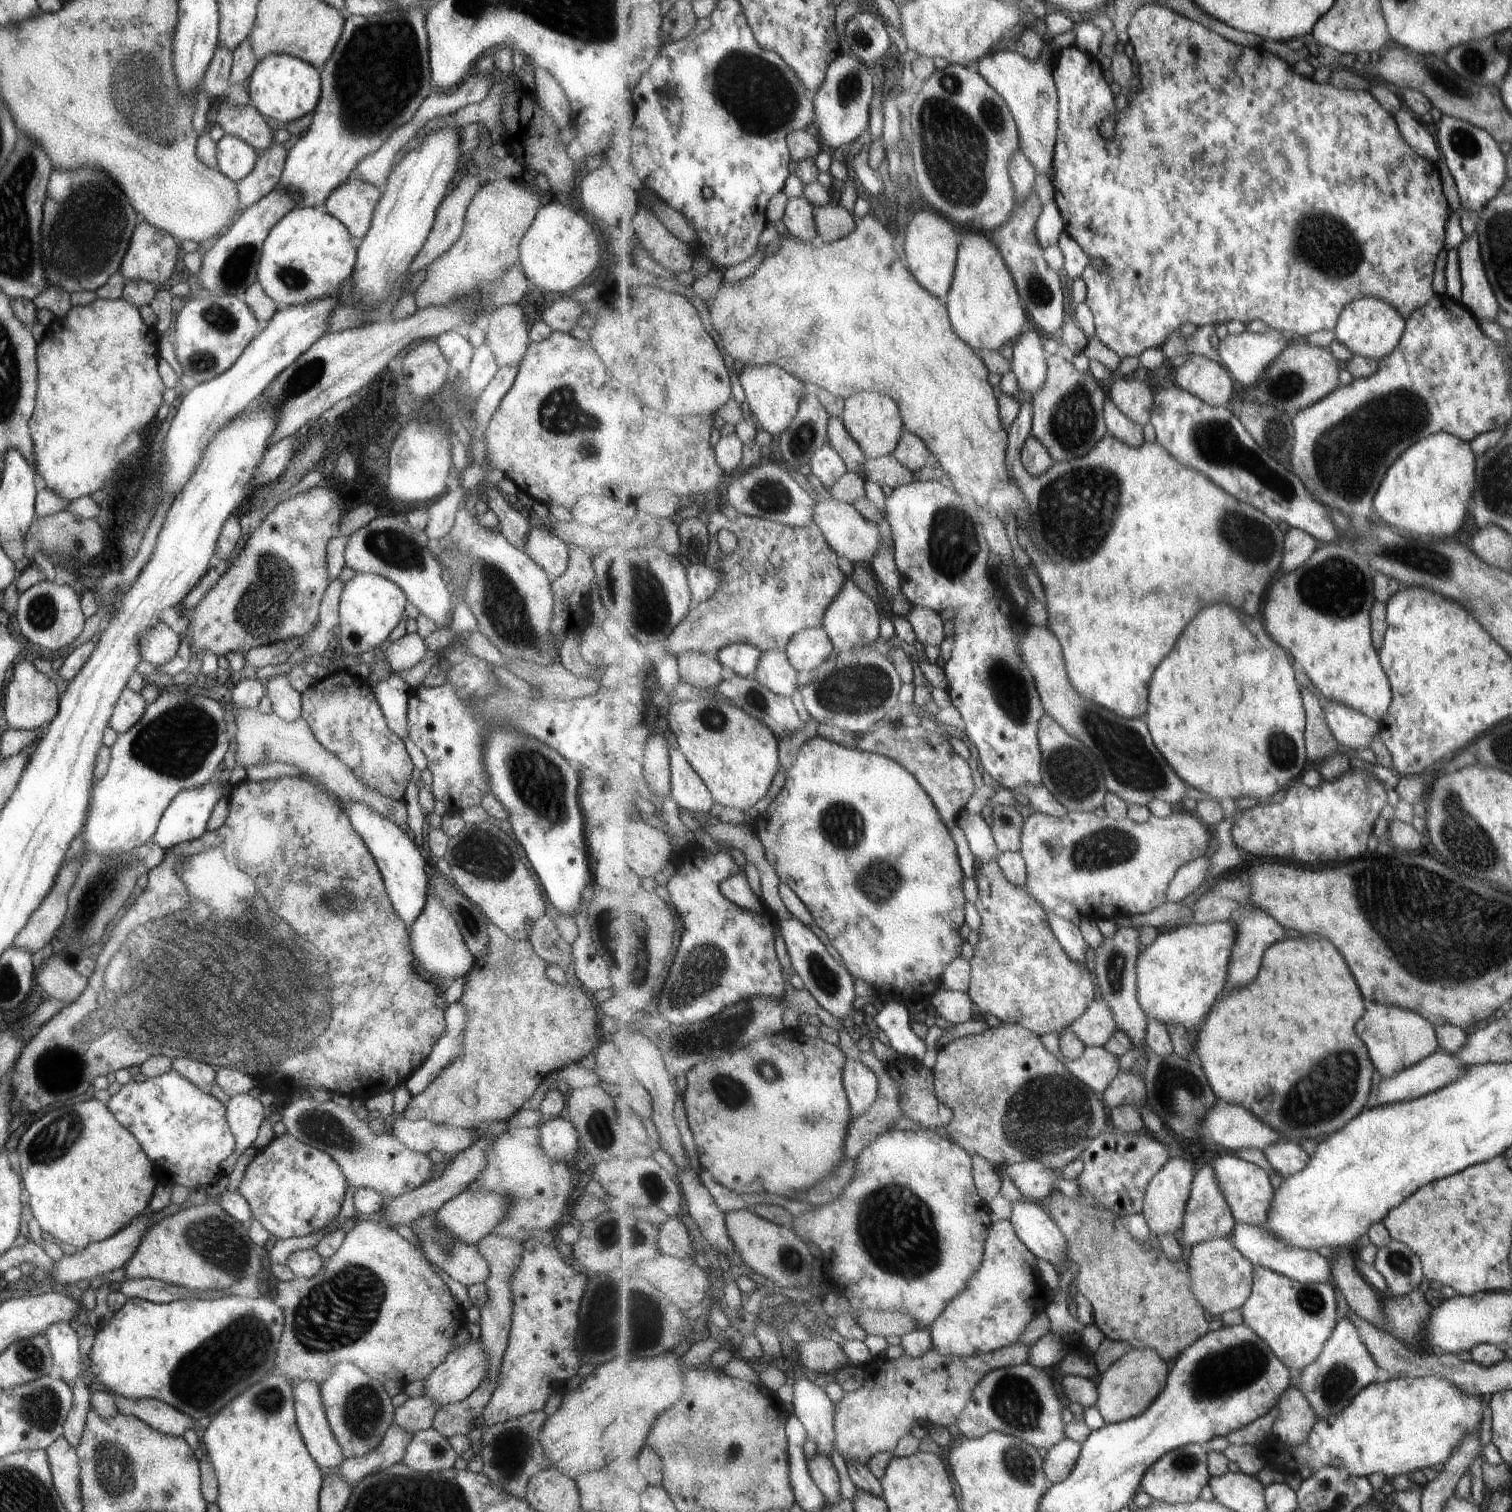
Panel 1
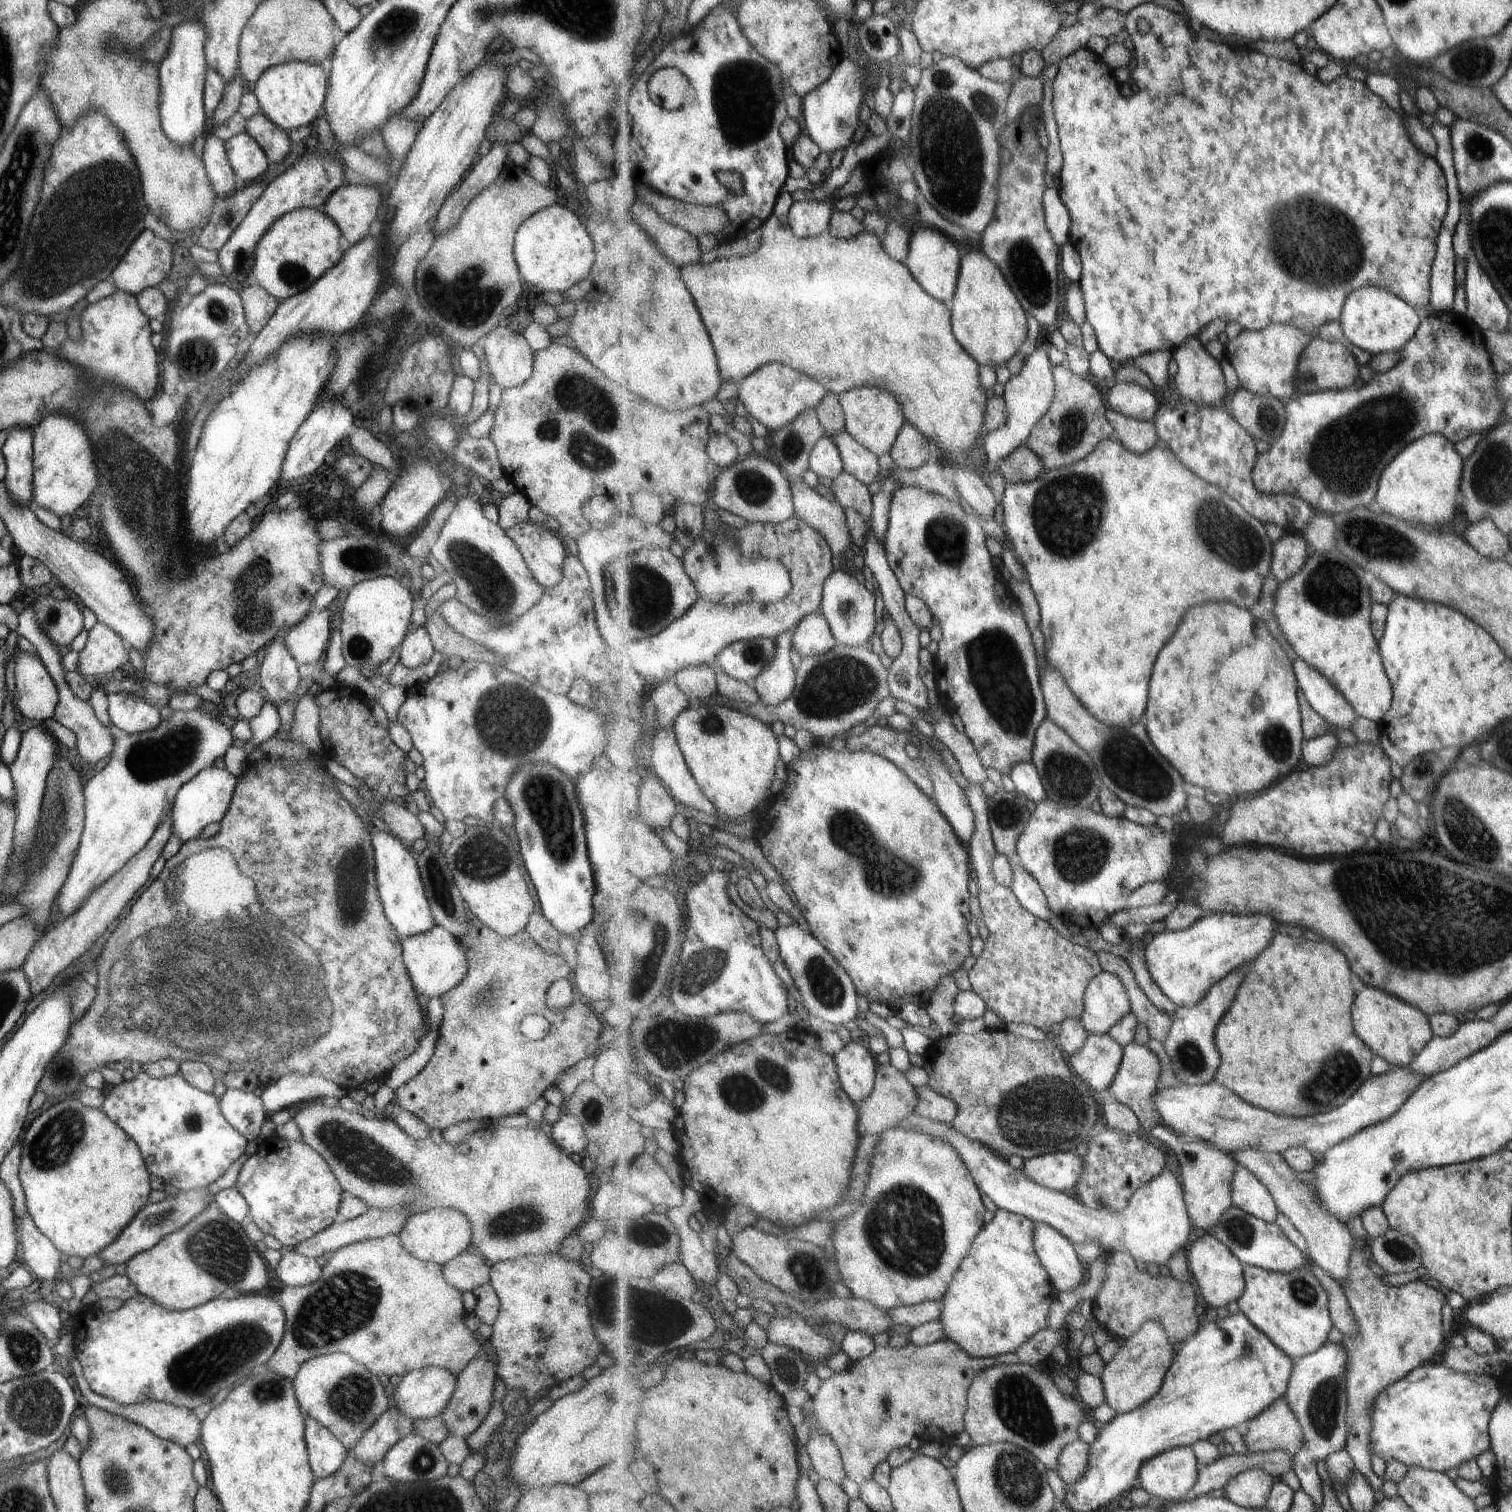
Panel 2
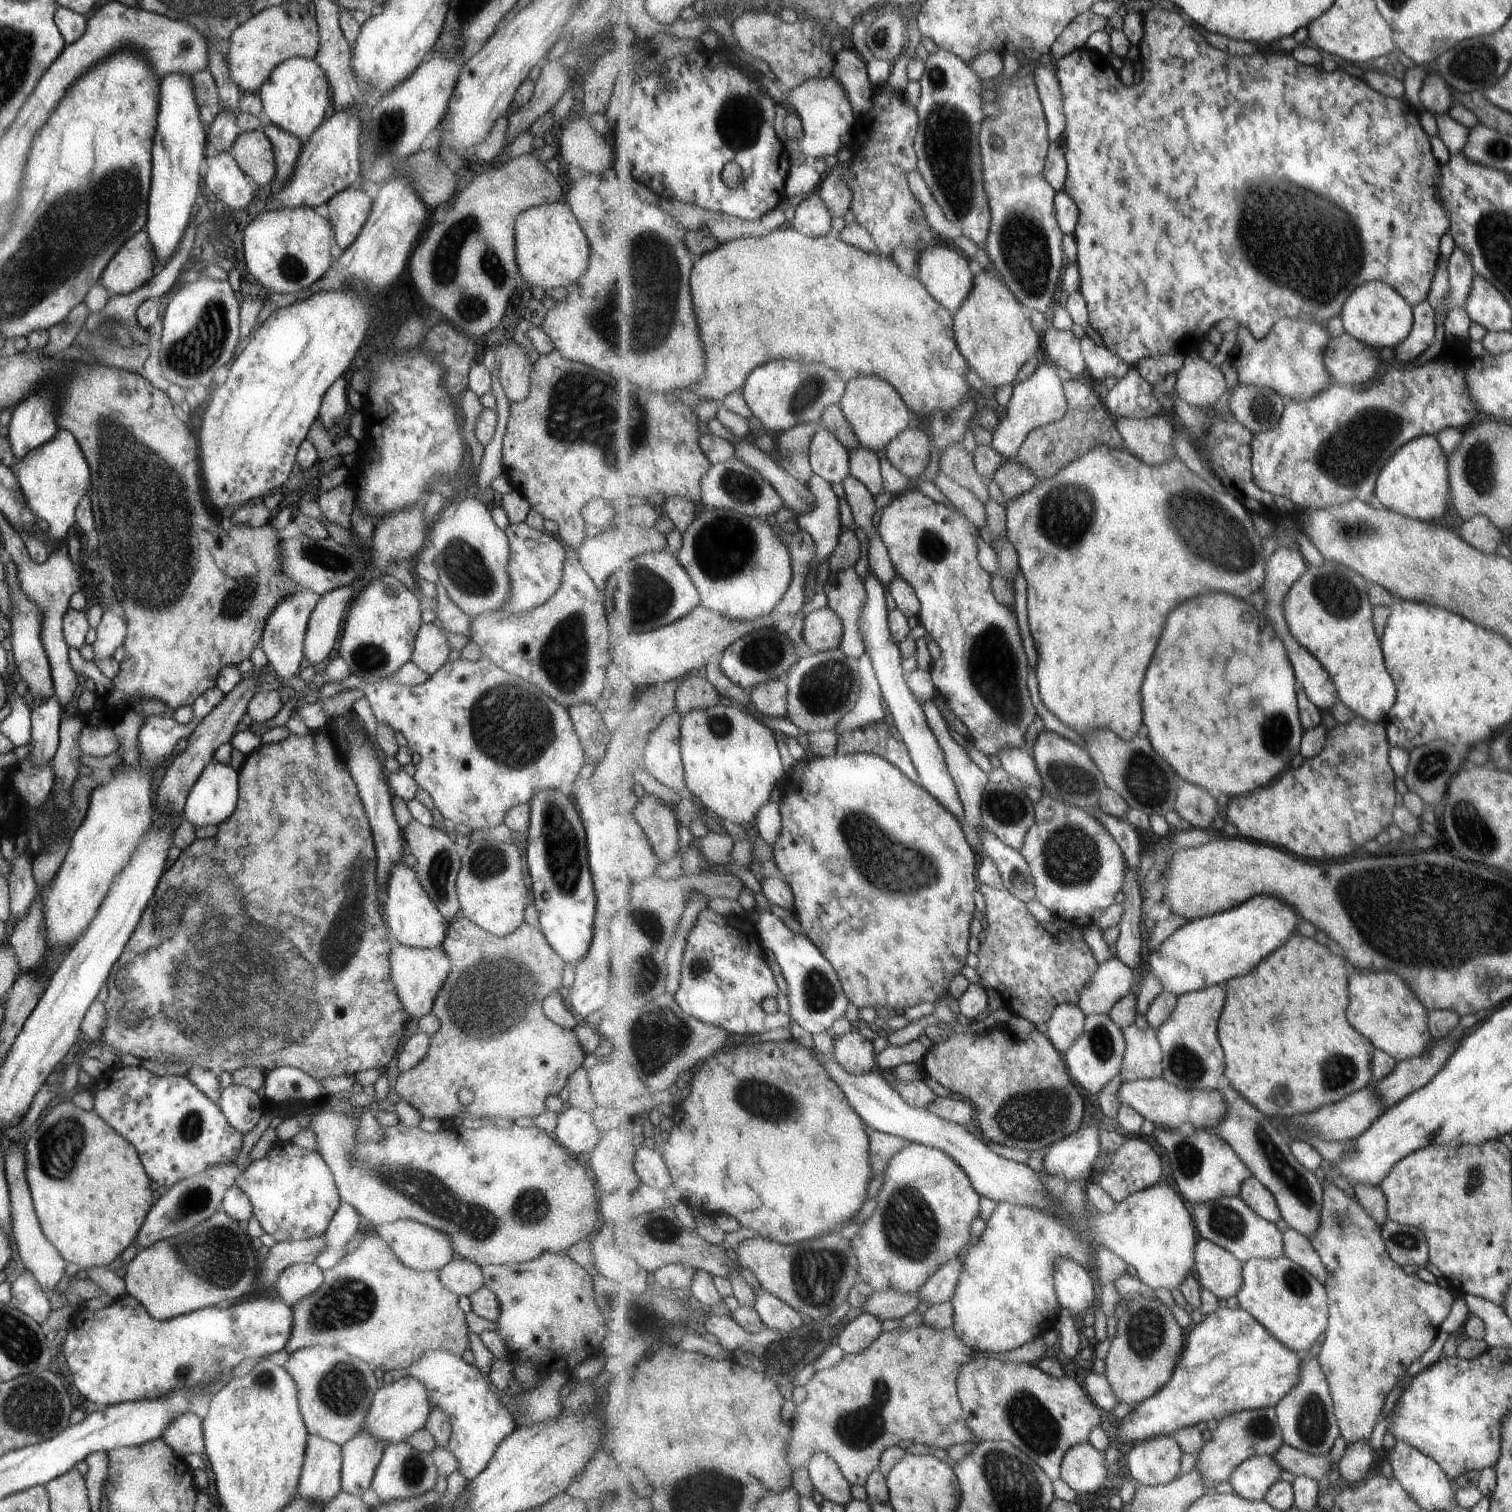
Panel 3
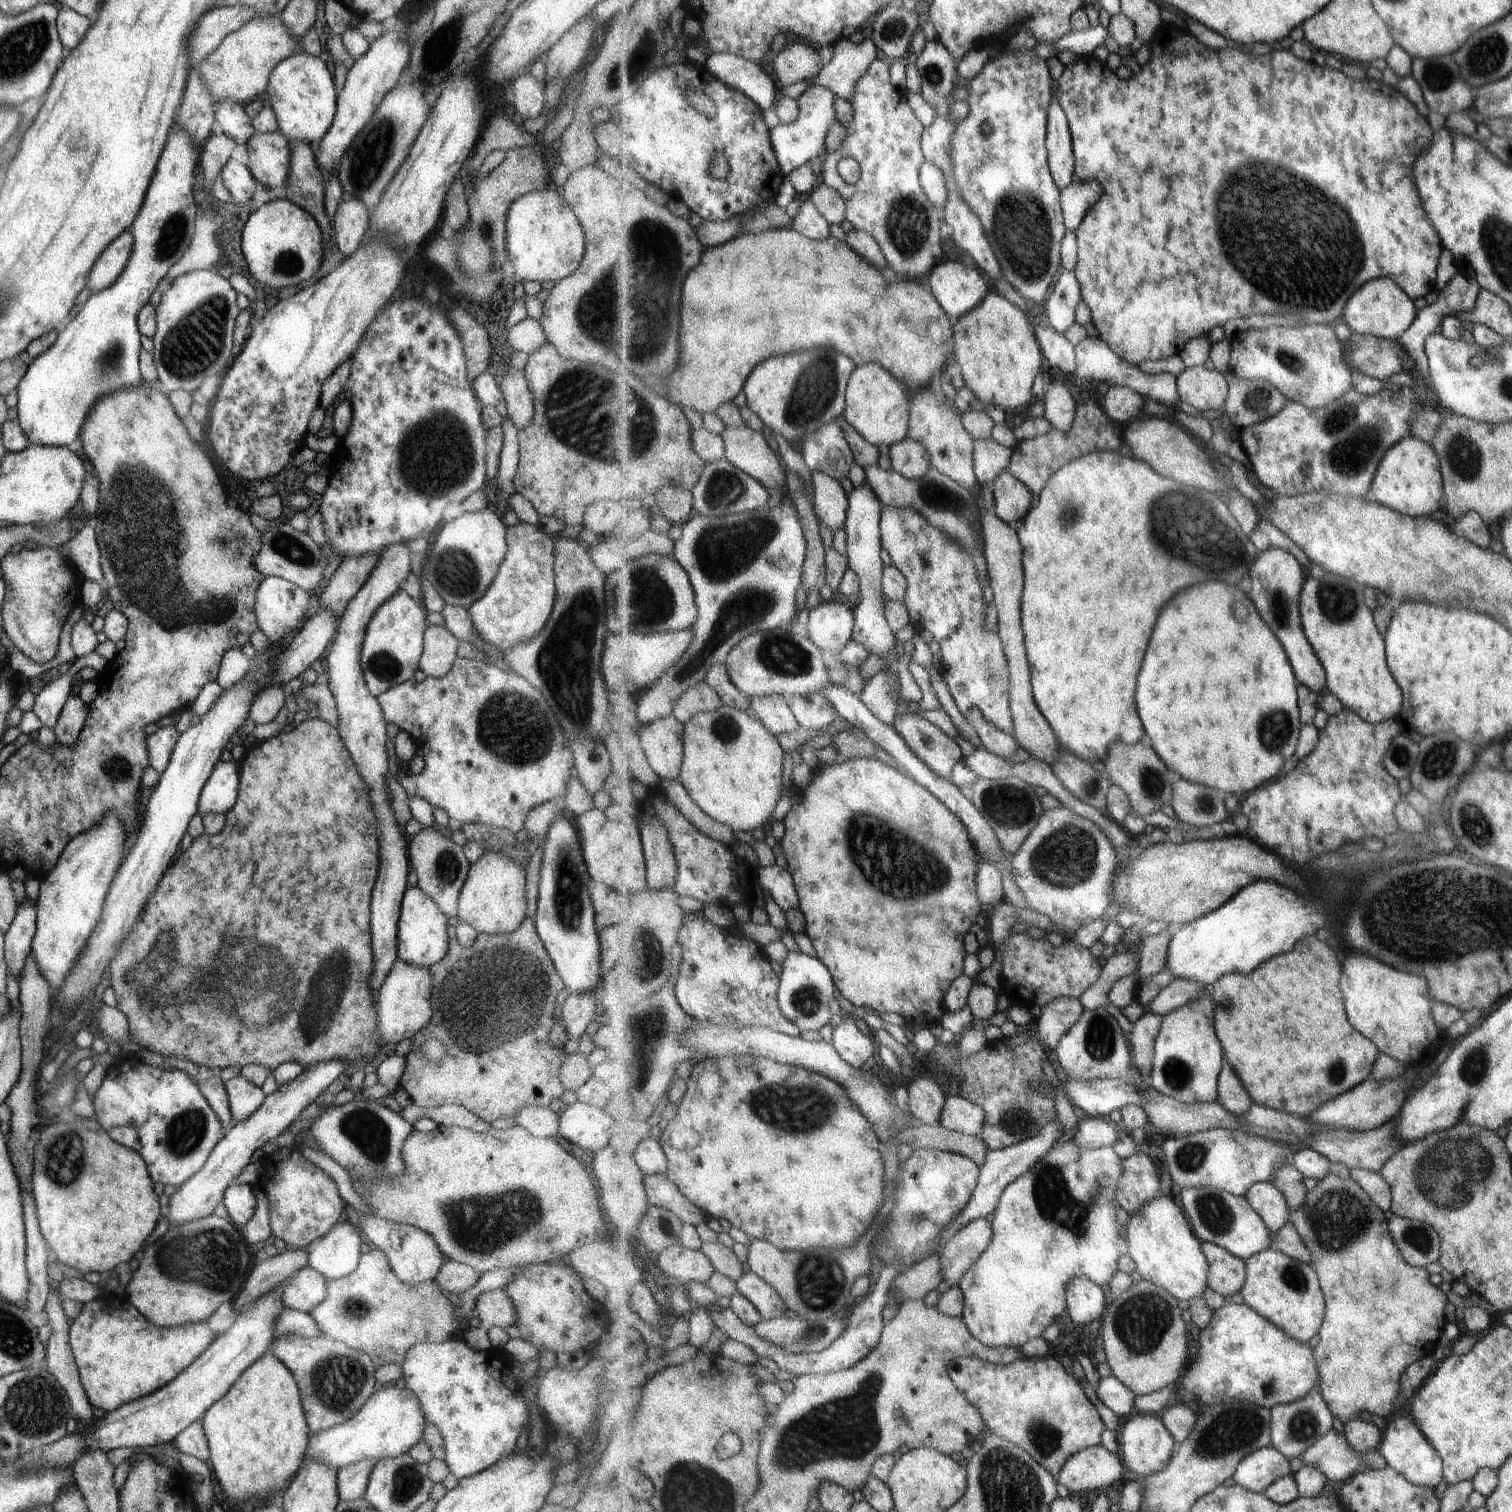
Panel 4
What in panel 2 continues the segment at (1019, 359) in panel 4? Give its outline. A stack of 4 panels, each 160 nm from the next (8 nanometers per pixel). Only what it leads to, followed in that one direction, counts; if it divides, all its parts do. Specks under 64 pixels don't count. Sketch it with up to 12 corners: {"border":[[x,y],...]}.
{"border":[[981,250],[962,257],[950,305],[981,366],[1006,364],[1027,312]]}

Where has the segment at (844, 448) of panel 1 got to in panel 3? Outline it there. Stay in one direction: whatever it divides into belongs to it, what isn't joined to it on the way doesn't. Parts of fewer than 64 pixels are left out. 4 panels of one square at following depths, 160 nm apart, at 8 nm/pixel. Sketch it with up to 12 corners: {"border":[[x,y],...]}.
{"border":[[850,450],[851,475],[874,497],[884,492],[877,454]]}

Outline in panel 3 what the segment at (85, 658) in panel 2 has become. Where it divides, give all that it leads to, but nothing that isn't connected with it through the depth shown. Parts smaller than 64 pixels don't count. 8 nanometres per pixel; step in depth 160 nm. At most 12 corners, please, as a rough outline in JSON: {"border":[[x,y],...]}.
{"border":[[102,611],[91,644],[95,660],[113,657],[127,635],[123,616]]}

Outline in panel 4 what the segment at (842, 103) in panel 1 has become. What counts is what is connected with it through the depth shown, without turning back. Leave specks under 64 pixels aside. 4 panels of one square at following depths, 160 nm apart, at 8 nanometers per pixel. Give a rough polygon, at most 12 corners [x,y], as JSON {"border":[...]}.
{"border":[[810,84],[799,118],[770,130],[785,177],[826,154],[838,97]]}

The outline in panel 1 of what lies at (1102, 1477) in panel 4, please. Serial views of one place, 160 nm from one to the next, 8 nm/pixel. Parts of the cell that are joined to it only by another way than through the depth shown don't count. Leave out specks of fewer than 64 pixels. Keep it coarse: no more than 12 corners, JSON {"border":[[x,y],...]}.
{"border":[[1065,1437],[1048,1450],[1045,1473],[1052,1483],[1071,1476],[1082,1444]]}

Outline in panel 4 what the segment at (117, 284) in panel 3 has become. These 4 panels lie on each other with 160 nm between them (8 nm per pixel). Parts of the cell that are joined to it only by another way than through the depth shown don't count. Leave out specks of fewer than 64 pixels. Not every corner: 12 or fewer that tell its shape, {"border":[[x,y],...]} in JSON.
{"border":[[127,227],[97,257],[85,288],[99,292],[115,282],[132,251]]}

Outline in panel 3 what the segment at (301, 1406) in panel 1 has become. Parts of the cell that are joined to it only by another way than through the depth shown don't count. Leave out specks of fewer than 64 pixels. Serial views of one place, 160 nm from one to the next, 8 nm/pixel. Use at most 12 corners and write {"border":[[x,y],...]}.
{"border":[[308,1435],[294,1498],[325,1506],[341,1490],[341,1448]]}

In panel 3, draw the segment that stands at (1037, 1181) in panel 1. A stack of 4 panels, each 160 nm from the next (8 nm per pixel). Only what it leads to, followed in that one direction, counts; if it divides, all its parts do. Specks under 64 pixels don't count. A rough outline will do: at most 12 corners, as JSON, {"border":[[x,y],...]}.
{"border":[[1096,1127],[1077,1130],[1042,1155],[1043,1170],[1088,1180],[1101,1157]]}

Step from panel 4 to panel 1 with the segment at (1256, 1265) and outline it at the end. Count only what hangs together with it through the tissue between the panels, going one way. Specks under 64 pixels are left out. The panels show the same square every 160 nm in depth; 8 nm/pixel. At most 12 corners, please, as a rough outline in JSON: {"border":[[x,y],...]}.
{"border":[[1258,1265],[1242,1308],[1293,1372],[1332,1338],[1337,1288]]}

